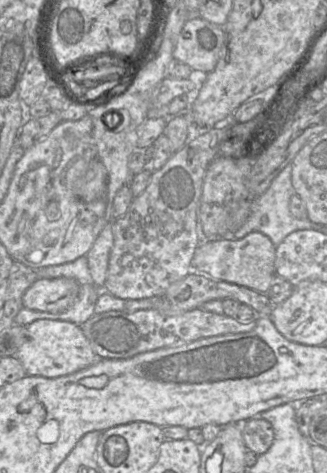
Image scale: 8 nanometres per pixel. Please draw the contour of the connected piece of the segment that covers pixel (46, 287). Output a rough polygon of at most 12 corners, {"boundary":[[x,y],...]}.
{"boundary":[[38,278],[24,308],[58,314],[75,303],[72,278]]}

